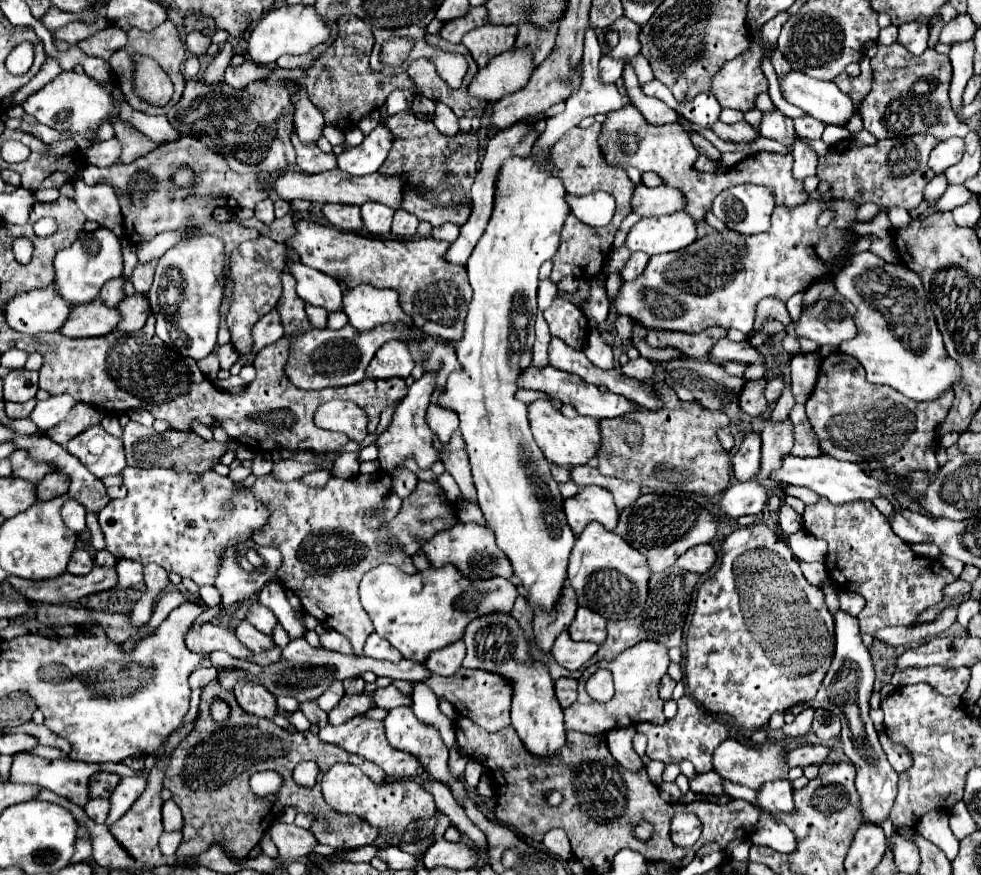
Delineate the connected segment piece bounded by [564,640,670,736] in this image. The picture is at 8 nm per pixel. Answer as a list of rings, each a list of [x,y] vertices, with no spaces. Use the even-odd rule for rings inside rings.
[[[644,640],[638,642],[636,646],[624,650],[616,660],[612,662],[596,662],[584,670],[584,674],[578,680],[578,700],[564,710],[564,722],[566,730],[578,730],[590,736],[604,734],[614,728],[624,728],[624,726],[636,726],[640,722],[652,722],[652,724],[664,724],[664,714],[662,706],[664,700],[658,696],[658,682],[666,674],[666,668],[670,664],[668,650],[660,646],[658,642]],[[598,668],[608,668],[614,674],[614,688],[616,694],[610,702],[596,702],[588,698],[584,684],[590,674],[594,674]]]

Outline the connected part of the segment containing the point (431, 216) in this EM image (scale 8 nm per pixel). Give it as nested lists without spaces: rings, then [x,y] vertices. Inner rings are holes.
[[[408,110],[386,118],[384,124],[390,128],[394,140],[390,154],[378,172],[410,172],[410,184],[404,190],[404,210],[418,216],[418,220],[430,222],[432,226],[442,226],[444,222],[462,226],[472,212],[470,186],[476,178],[478,162],[476,134],[456,134],[448,138],[440,134],[432,122],[424,122]]]

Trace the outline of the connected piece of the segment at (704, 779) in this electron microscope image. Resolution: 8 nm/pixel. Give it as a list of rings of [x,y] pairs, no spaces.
[[[710,770],[710,772],[704,772],[704,774],[696,774],[692,780],[690,780],[690,790],[692,792],[698,792],[698,794],[724,794],[722,790],[722,778]]]

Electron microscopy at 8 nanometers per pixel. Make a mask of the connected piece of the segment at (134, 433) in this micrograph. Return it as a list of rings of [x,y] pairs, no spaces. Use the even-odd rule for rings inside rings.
[[[128,422],[124,426],[124,450],[126,450],[126,460],[128,466],[136,466],[136,468],[152,468],[152,466],[160,466],[160,468],[168,468],[168,470],[188,470],[188,472],[206,472],[210,470],[220,456],[224,454],[224,446],[216,440],[206,442],[202,440],[198,434],[190,432],[176,432],[176,430],[166,430],[164,434],[156,432],[154,428],[144,428],[138,422]]]

